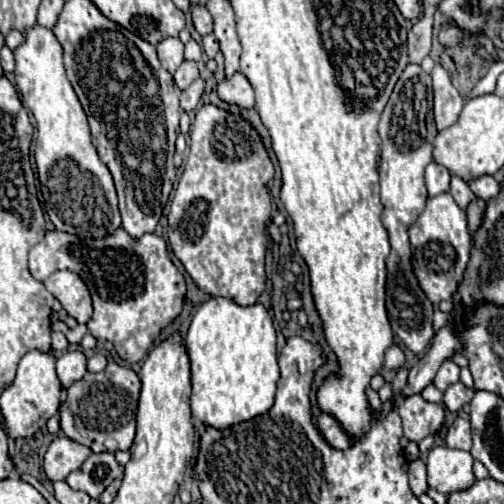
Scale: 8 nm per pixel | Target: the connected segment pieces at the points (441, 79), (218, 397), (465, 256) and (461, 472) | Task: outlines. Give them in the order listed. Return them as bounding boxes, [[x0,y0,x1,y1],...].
[[432,64,464,130],[186,296,280,428],[408,192,472,306],[428,446,474,494]]

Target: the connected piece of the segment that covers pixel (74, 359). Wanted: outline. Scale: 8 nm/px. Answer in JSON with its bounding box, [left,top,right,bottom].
[56,348,88,388]

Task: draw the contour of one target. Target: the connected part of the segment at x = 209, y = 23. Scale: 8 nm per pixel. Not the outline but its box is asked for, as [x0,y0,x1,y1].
[192,6,214,34]

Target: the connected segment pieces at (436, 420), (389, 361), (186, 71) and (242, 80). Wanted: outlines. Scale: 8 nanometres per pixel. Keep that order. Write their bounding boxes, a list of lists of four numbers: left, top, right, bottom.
[[398,394,444,442],[384,345,405,370],[174,60,198,90],[218,72,254,108]]

